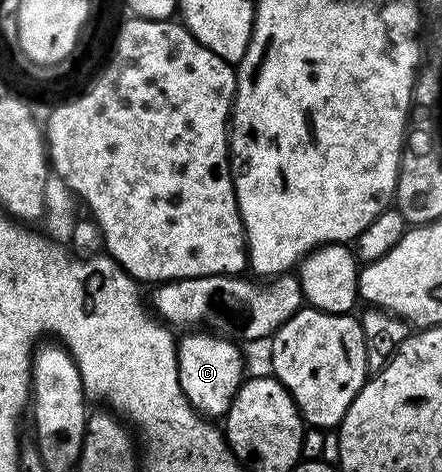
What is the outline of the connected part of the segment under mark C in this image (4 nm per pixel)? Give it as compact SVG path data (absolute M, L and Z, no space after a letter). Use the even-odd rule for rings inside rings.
M189 331L177 344L177 382L186 399L198 413L209 419L221 419L228 413L233 396L237 394L245 369L245 361L233 341L216 337L213 331Z

